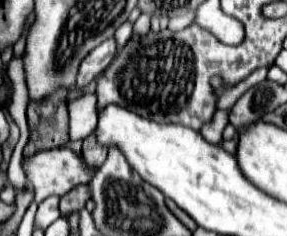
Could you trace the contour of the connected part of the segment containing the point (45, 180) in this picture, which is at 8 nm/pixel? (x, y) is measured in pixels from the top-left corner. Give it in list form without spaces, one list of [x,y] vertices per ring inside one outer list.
[[[69,147],[41,151],[23,161],[27,181],[35,187],[35,201],[41,203],[51,195],[65,195],[77,185],[85,185],[93,179],[97,167],[91,167],[83,155],[77,155]]]

